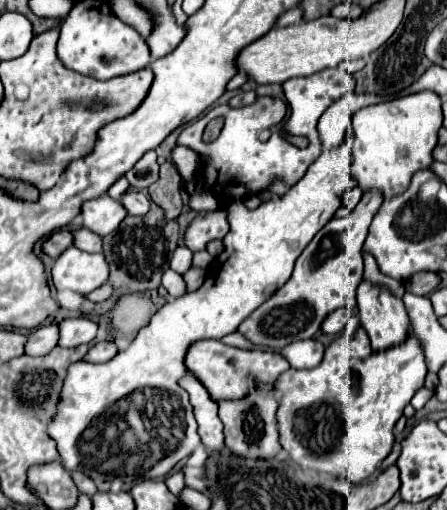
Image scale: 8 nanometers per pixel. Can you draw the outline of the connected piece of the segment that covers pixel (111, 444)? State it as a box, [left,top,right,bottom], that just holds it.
[48,136,356,484]

